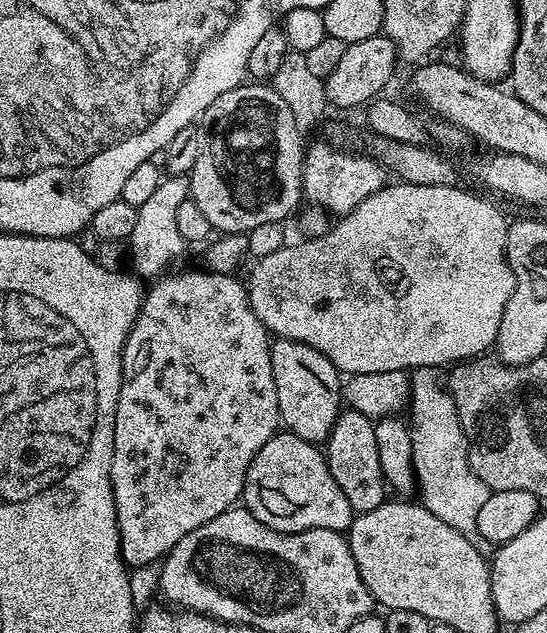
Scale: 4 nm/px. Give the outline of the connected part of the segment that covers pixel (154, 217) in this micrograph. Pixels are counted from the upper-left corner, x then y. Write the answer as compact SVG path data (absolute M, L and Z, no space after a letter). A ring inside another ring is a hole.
M173 174L164 177L157 192L153 192L153 197L138 206L137 225L133 227L133 236L129 239L129 262L130 265L135 265L136 275L144 279L151 278L154 274L161 273L170 262L177 261L182 256L183 249L188 249L189 243L177 229L177 208L188 202L190 192L190 177L186 174Z

